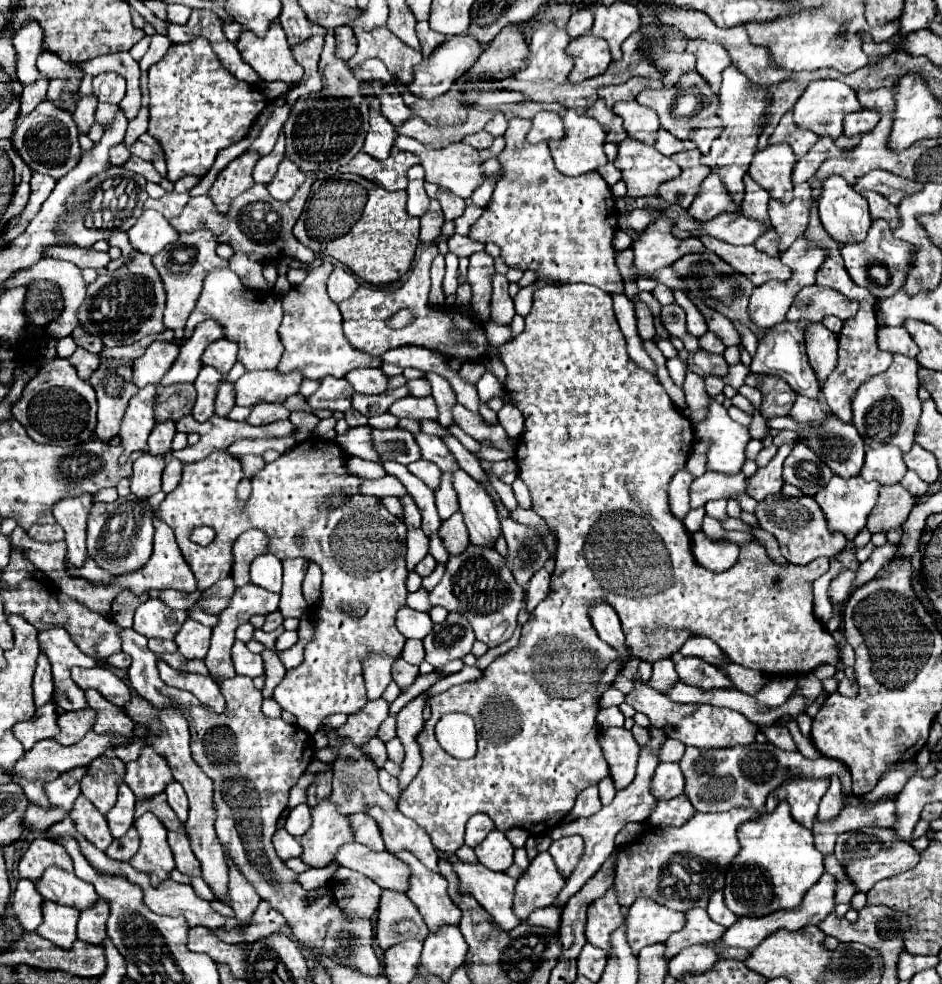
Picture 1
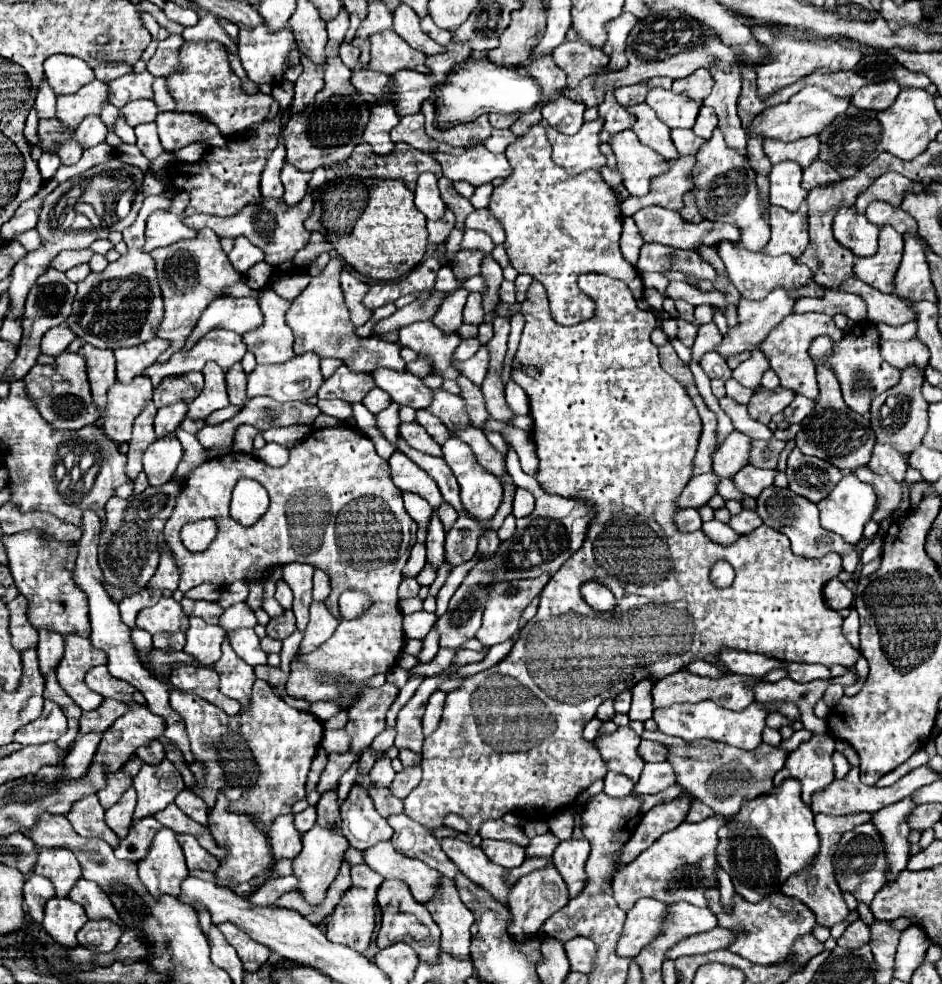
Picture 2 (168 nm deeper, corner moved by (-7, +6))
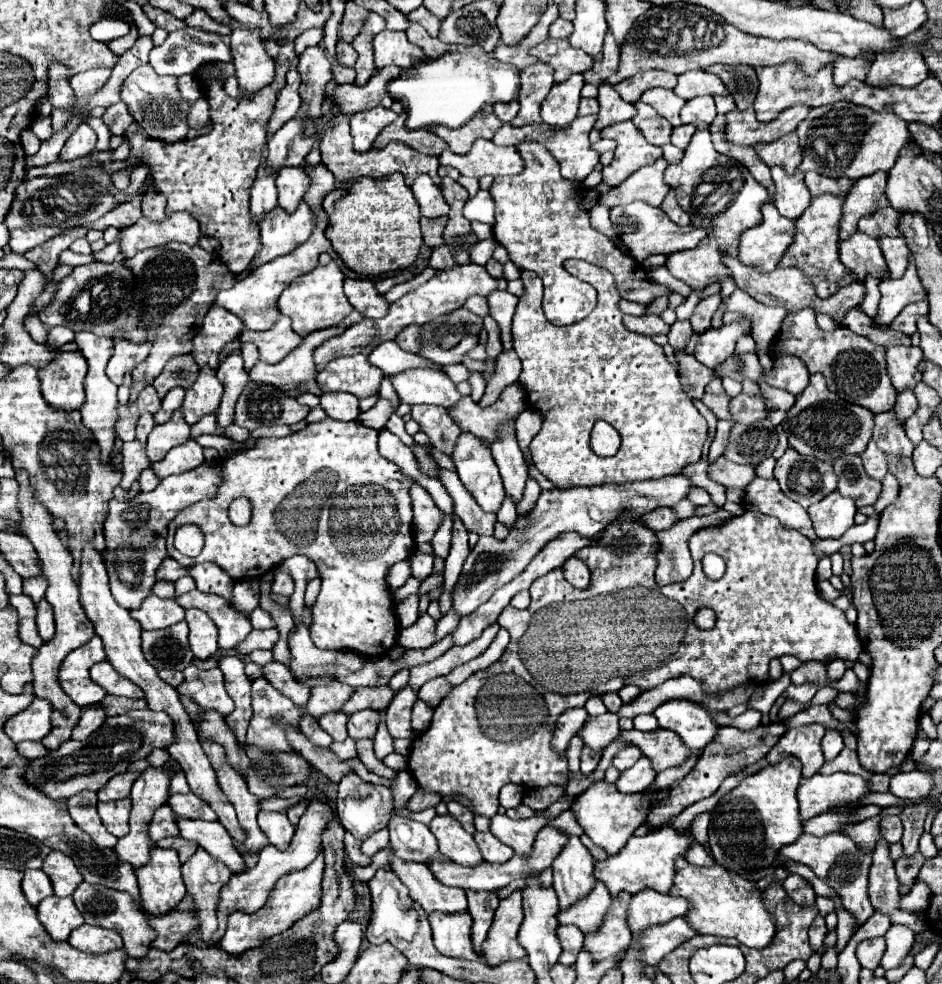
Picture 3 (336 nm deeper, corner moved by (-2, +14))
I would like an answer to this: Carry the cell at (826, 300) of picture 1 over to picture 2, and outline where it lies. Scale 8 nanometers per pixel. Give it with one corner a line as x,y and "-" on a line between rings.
849,278
843,284
843,290
859,294
867,302
867,320
871,320
873,324
883,322
889,326
903,326
917,318
911,304
893,294
883,294
877,288
867,286
859,278

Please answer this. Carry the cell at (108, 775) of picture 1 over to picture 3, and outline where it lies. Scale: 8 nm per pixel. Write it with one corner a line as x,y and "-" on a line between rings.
138,762
138,768
136,768
136,770
126,770
126,772
122,772
122,774
116,774
116,776
106,784
106,788
102,788
102,790
98,792
98,800
110,802
110,800
116,800
116,798
126,798
128,792
130,792
130,788
132,788
132,784
134,784
134,780
136,780
136,776
138,776
146,766
148,766
148,764

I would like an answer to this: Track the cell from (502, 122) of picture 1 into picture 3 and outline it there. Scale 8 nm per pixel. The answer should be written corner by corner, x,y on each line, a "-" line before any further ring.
514,100
512,104
494,104
494,106
492,106
492,112
494,112
500,120
510,122
510,120
518,114
518,102

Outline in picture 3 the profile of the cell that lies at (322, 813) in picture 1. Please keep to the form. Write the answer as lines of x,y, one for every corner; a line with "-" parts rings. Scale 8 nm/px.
320,852
316,856
316,860
312,864
308,864
302,870
284,874
276,886
272,888
268,902
262,910
254,914
245,912
232,912
228,916
228,928
224,938
220,940
220,948
226,950
232,956
240,956
246,950
252,950
256,946
262,946
268,938
276,936
278,932
288,930
296,920
304,918
306,914
310,914
312,910
316,910
320,906
322,900
322,876
324,876
324,852

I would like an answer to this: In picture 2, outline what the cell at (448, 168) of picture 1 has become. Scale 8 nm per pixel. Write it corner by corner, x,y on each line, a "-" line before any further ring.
483,144
465,150
461,156
453,154
431,154
443,168
443,176
449,180
467,180
473,186
487,184
495,178
507,178
511,166
505,154
493,154

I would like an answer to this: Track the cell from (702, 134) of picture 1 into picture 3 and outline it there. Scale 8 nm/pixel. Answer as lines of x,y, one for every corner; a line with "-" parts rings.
700,96
700,98
692,98
684,104
682,112
680,112
680,118
682,118
682,124
690,124
690,122
706,122
706,124
712,124
716,116
716,108
714,108
714,100
712,96

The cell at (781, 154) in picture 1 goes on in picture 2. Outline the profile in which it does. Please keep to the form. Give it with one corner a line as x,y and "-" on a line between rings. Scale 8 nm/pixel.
779,162
771,168
771,204
777,204
789,212
797,212
799,204
807,198
807,190
801,186
801,168
795,162

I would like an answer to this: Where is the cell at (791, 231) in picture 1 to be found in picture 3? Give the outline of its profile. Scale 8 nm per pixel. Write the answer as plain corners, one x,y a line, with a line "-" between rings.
764,204
760,228
748,230
740,238
738,256
744,264
756,264
762,272
770,272
778,266
784,252
794,242
796,220
780,216
774,204

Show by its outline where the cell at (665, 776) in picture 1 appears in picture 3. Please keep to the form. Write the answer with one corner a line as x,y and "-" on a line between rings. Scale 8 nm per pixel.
642,756
632,768
624,770
616,782
616,788
620,788
620,792
646,792
646,788
654,782
656,772
652,768
652,762

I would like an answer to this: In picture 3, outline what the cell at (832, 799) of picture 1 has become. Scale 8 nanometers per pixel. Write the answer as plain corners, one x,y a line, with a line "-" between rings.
828,730
826,736
824,736
824,740
822,740
824,758
826,758
828,762
834,760
834,758
842,752
842,748
844,748
844,740
842,740
840,732
836,732
836,730

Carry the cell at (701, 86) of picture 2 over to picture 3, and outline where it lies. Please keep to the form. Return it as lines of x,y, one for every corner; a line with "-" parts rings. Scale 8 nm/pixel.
698,68
698,70
688,70
688,72
680,74
674,92
680,98
690,100
690,98
696,98
696,96
706,96
706,94
710,94
710,96
724,94
726,88
716,74
710,74
702,68

